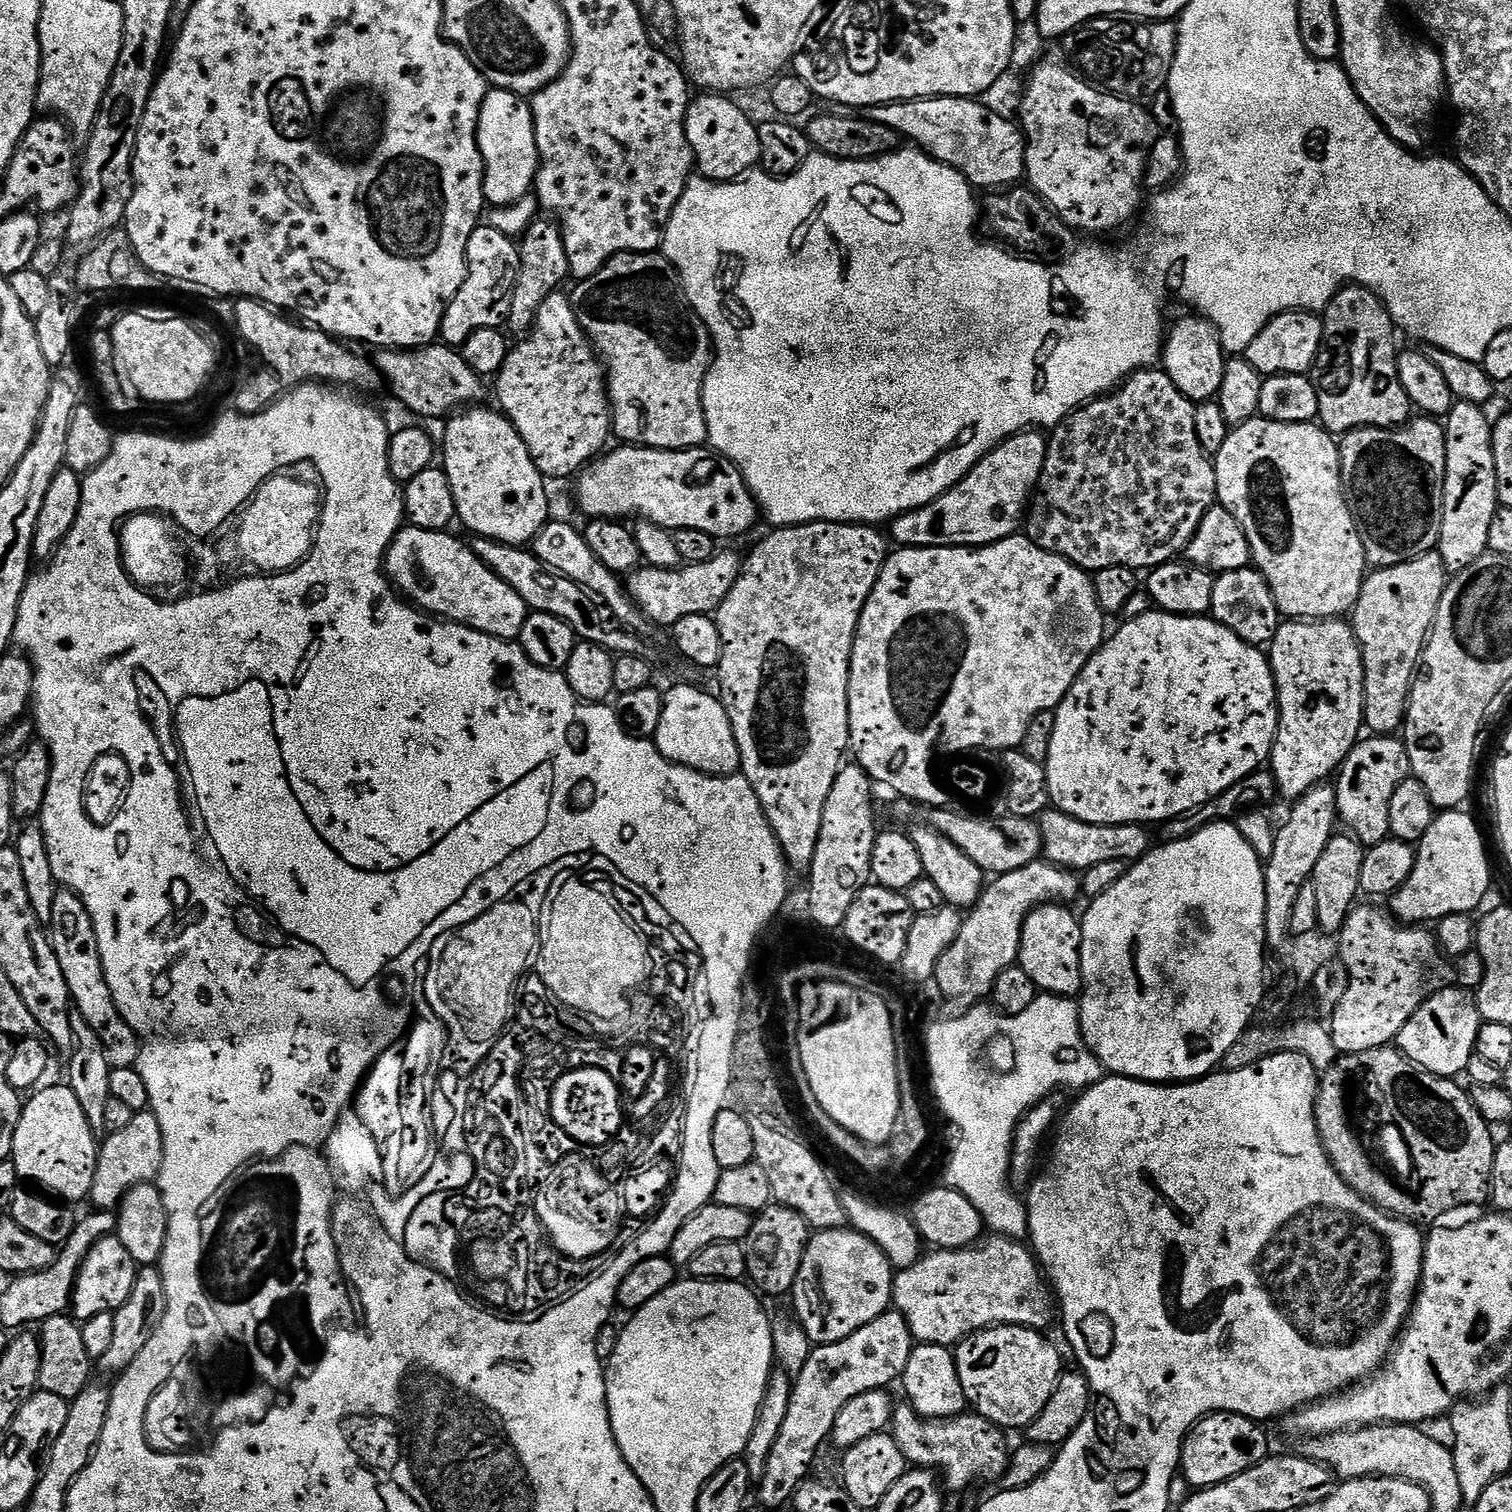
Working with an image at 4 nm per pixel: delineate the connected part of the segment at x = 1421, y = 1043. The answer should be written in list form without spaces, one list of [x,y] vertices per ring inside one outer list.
[[[1444,986],[1439,992],[1424,1000],[1422,1006],[1418,1006],[1410,1022],[1406,1022],[1406,1026],[1402,1026],[1402,1030],[1396,1035],[1394,1044],[1407,1060],[1416,1064],[1417,1068],[1432,1072],[1436,1076],[1456,1078],[1459,1077],[1459,1072],[1460,1075],[1467,1073],[1470,1058],[1476,1055],[1476,1043],[1481,1023],[1480,1011],[1476,1005],[1476,992],[1467,988]]]

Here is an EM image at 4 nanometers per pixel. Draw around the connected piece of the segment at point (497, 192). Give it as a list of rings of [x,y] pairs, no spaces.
[[[492,88],[484,95],[476,127],[476,141],[484,159],[484,199],[489,205],[505,208],[533,191],[540,155],[532,106],[521,93]]]

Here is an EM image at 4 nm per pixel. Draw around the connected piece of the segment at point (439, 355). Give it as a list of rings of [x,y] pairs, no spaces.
[[[433,342],[424,348],[385,348],[375,355],[374,363],[381,377],[392,383],[401,402],[416,416],[447,417],[465,406],[476,406],[483,401],[480,399],[484,396],[485,377],[470,370],[455,347]]]

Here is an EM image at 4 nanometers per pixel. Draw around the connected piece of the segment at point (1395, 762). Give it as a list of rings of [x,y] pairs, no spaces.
[[[1369,735],[1361,739],[1350,750],[1350,754],[1340,765],[1338,779],[1335,781],[1336,789],[1336,815],[1341,825],[1345,824],[1347,831],[1355,836],[1361,844],[1371,846],[1389,839],[1390,836],[1390,798],[1394,798],[1394,790],[1403,780],[1409,779],[1412,767],[1410,758],[1406,754],[1406,746],[1403,739],[1391,736]]]

